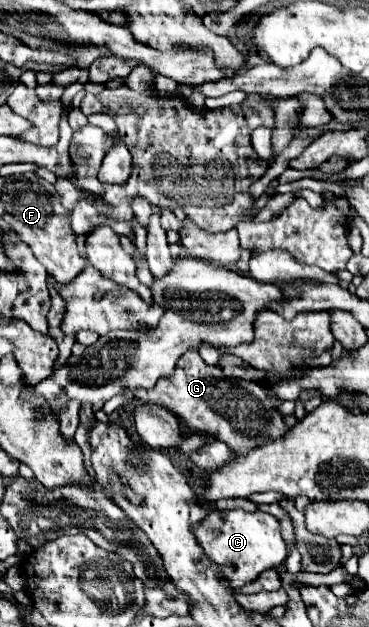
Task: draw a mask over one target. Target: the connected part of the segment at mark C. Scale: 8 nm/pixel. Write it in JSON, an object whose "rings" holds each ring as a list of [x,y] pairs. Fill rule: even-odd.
{"rings":[[[226,510],[210,512],[206,522],[194,530],[198,542],[206,550],[206,556],[222,564],[226,578],[234,588],[242,588],[246,582],[256,580],[264,570],[280,568],[288,556],[286,542],[280,534],[280,522],[266,512],[244,512],[244,510]]]}

